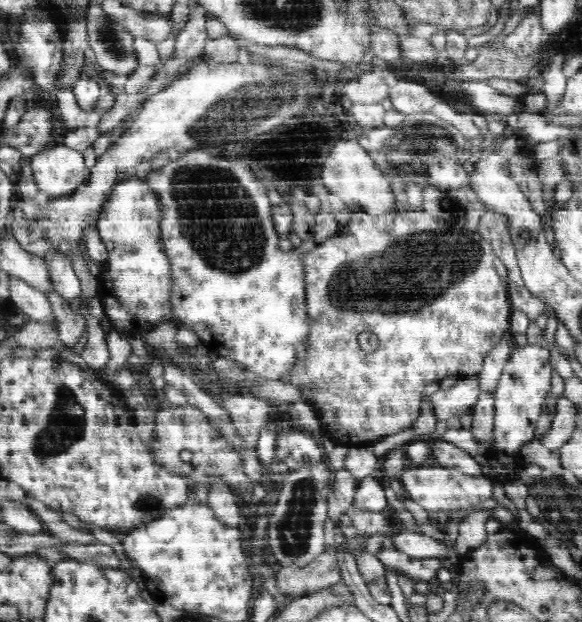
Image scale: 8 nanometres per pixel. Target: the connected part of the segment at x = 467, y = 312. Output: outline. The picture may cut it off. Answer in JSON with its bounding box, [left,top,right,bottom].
[283,211,512,447]

